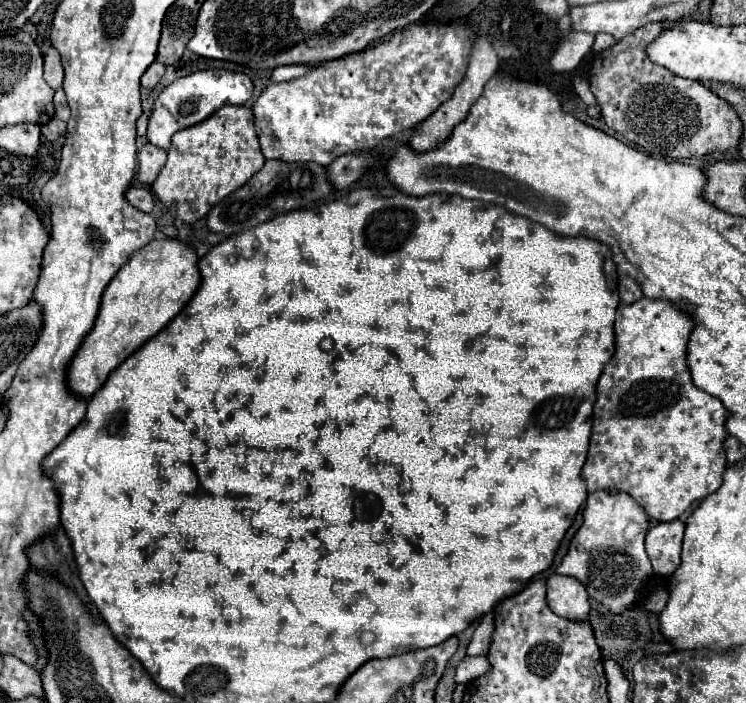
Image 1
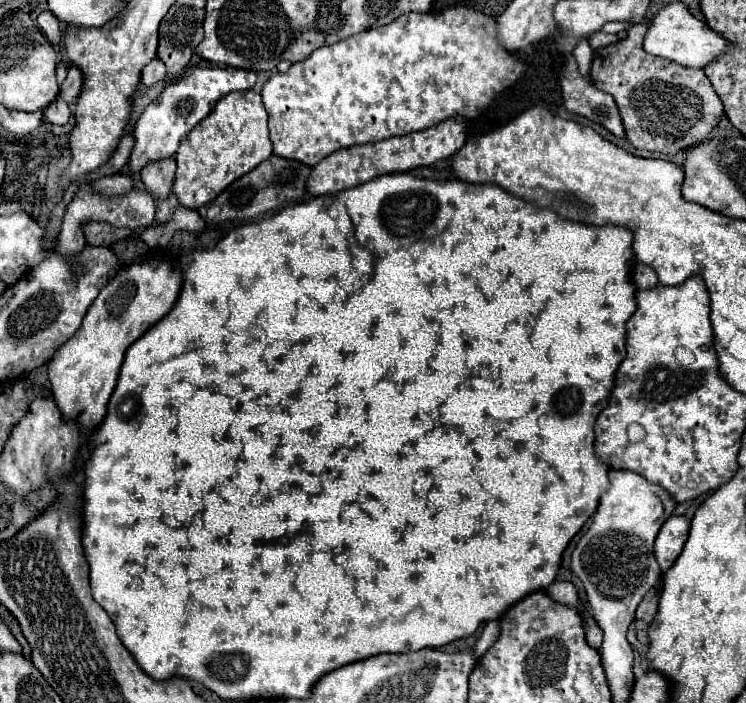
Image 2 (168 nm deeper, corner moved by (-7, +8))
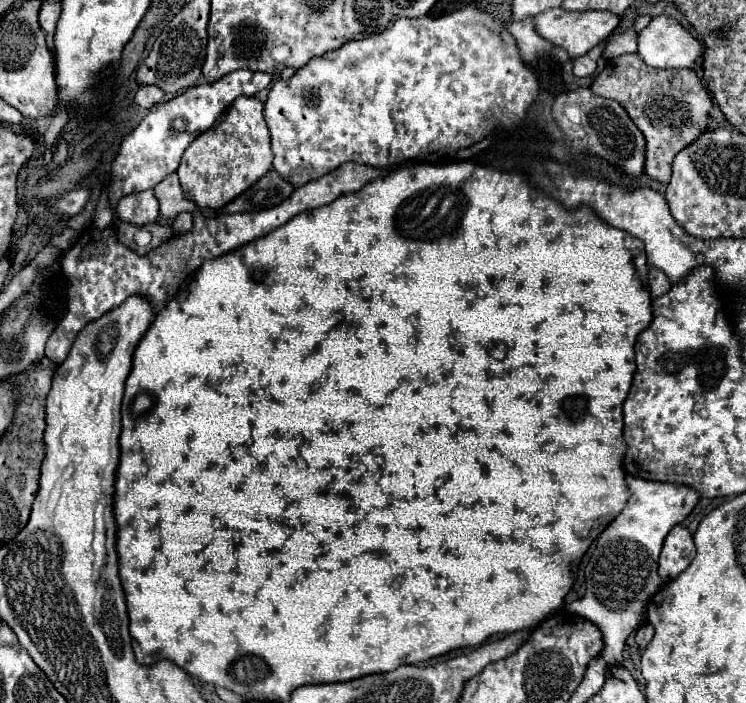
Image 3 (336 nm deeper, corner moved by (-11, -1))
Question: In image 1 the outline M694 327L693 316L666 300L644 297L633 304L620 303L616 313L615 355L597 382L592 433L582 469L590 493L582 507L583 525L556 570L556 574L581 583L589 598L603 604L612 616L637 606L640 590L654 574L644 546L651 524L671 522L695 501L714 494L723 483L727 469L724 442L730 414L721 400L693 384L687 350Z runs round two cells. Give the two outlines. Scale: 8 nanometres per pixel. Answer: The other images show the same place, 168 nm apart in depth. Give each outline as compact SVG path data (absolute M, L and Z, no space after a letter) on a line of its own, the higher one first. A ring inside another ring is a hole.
M644 297L633 304L620 303L614 321L615 355L597 382L583 481L589 493L609 490L629 494L645 508L651 523L671 522L695 501L714 494L727 469L724 442L730 414L721 400L693 384L687 350L694 327L693 316L673 302Z
M597 490L588 495L583 510L583 525L575 537L567 555L557 567L556 574L574 578L582 584L591 600L603 604L612 616L619 616L630 608L637 606L638 596L646 581L654 574L652 564L644 546L651 521L645 508L638 504L637 499L621 491Z

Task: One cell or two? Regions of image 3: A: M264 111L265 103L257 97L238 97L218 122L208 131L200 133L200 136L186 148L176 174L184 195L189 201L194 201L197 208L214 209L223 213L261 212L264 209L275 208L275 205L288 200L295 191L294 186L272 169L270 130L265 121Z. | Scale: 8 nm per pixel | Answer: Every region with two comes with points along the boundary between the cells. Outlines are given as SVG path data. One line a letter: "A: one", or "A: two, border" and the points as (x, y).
A: two, border (272, 169), (245, 191), (219, 210)

